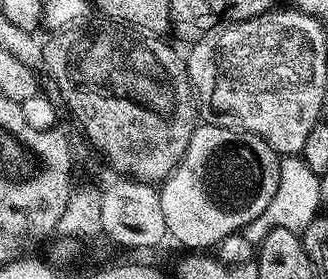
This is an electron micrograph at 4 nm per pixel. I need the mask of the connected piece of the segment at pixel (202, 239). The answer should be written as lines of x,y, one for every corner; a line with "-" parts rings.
200,123
193,138
189,138
182,162
177,165
174,174
161,184
161,210
165,210
165,226
170,239
191,248
187,250
211,250
227,236
242,232
247,223
262,214
276,194
280,161
279,153
274,152
269,142
257,134
226,124

